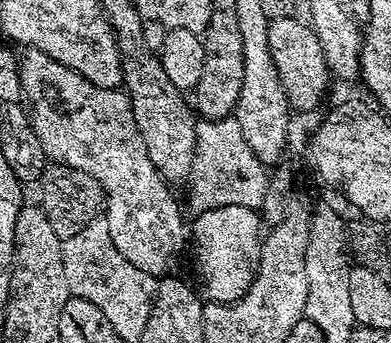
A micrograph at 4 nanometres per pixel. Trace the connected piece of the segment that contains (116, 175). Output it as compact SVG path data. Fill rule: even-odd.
M34 47L25 48L17 56L17 64L21 98L30 110L28 124L38 138L45 158L96 177L102 187L104 218L112 245L116 245L123 257L144 273L155 277L173 276L182 259L182 250L185 247L187 250L188 235L182 232L182 211L170 192L173 190L152 165L148 149L144 149L144 137L140 137L136 117L130 108L130 96L122 89L97 87L95 83L89 83L80 73L60 65L60 61Z

